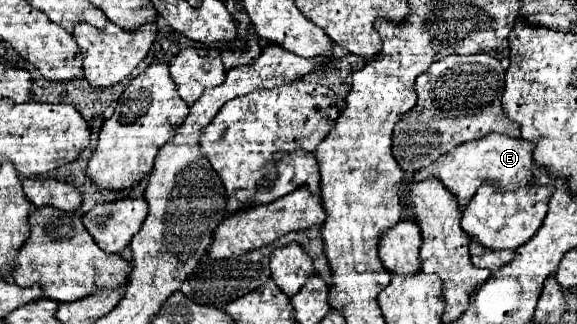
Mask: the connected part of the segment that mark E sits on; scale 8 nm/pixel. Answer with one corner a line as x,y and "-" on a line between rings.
488,134
480,140
466,142
446,152
434,164
418,170
414,174
414,180
426,180
430,176
436,176
438,180
444,182
448,190
456,194
460,208
464,208
470,202
470,196
474,196
476,190
482,186
482,182
496,182
498,186
504,188
520,188
530,184
534,180
532,152
534,152
534,142
522,138
510,138
504,134

